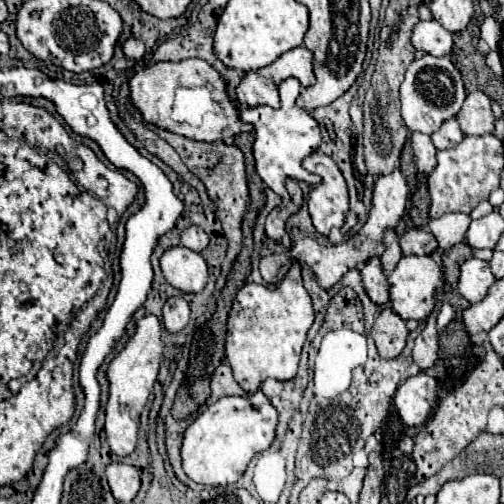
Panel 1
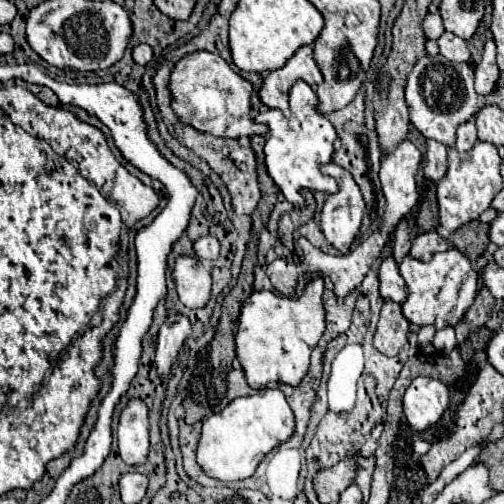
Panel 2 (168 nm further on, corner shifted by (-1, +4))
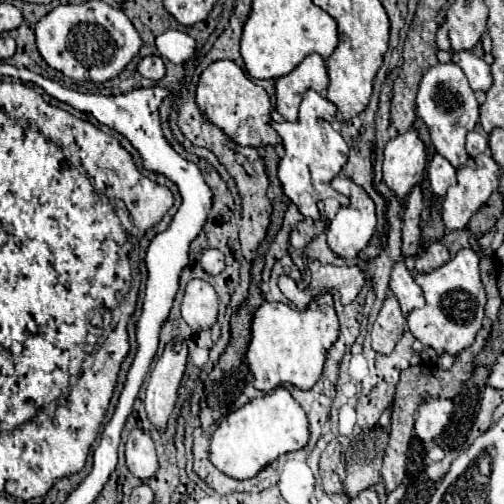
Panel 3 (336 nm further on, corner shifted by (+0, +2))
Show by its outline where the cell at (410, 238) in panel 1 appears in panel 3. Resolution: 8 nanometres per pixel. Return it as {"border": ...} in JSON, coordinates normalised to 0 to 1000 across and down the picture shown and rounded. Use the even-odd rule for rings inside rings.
{"border":[[[865,478],[837,506],[825,510],[825,538],[829,542],[853,542],[853,538],[885,526],[893,514],[897,510],[893,510],[889,494],[873,478]]]}

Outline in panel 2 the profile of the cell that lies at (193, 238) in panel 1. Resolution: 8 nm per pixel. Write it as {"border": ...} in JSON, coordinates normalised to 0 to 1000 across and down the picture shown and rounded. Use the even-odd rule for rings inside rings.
{"border":[[[403,466],[383,482],[383,494],[395,514],[431,514],[435,510],[435,478],[419,466]]]}

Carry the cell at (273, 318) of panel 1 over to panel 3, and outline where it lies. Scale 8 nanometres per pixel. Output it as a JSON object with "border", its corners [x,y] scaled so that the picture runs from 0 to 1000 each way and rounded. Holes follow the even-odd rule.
{"border":[[[639,581],[595,617],[567,601],[532,601],[504,621],[500,677],[488,700],[492,724],[508,748],[508,772],[532,780],[556,764],[583,764],[591,772],[619,772],[639,748],[647,700],[671,677],[675,641],[663,617],[659,581]]]}

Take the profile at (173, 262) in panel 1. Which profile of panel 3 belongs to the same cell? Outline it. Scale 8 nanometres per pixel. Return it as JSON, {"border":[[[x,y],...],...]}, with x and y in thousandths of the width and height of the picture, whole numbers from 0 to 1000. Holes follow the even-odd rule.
{"border":[[[381,554],[373,562],[361,597],[361,629],[389,657],[417,653],[429,641],[433,585],[413,558]]]}

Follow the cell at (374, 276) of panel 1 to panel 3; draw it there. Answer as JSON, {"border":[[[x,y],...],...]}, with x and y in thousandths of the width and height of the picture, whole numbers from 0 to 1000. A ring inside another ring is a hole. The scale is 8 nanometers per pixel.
{"border":[[[802,518],[782,526],[778,550],[774,550],[774,573],[790,589],[790,601],[794,601],[802,625],[810,625],[817,613],[829,613],[829,609],[841,605],[837,573],[821,562],[821,550],[806,534]]]}

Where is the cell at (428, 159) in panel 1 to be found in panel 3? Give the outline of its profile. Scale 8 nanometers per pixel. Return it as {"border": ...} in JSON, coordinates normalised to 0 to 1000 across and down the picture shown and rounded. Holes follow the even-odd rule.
{"border":[[[861,308],[857,323],[849,331],[849,351],[853,351],[857,379],[869,391],[881,391],[885,379],[889,379],[889,371],[897,371],[905,363],[905,335],[877,308]]]}

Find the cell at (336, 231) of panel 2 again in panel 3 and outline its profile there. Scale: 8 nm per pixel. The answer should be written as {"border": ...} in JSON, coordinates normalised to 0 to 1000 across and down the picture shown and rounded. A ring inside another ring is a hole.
{"border":[[[683,347],[667,351],[667,355],[659,359],[659,371],[663,371],[671,383],[687,387],[687,391],[694,395],[694,407],[690,407],[690,411],[675,411],[671,427],[655,438],[651,458],[647,458],[647,466],[651,466],[651,490],[655,490],[663,502],[671,502],[675,510],[683,510],[683,514],[702,514],[714,498],[722,498],[722,494],[730,490],[730,478],[734,478],[734,470],[742,466],[742,454],[746,454],[746,411],[742,411],[742,399],[730,391],[730,383],[726,383],[718,371],[702,367],[702,363],[698,363],[690,351],[683,351]]]}

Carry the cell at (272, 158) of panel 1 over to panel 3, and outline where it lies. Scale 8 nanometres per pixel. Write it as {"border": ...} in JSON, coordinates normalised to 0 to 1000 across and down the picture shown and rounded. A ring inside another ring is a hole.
{"border":[[[607,181],[587,244],[571,244],[552,232],[544,232],[540,244],[548,264],[560,272],[560,288],[563,288],[563,312],[556,315],[556,331],[552,331],[552,351],[563,367],[563,383],[575,391],[575,399],[595,415],[603,431],[615,431],[623,438],[635,435],[627,399],[663,391],[675,399],[675,407],[690,407],[690,395],[683,387],[671,387],[655,371],[655,359],[671,351],[671,343],[679,339],[690,315],[690,288],[679,276],[679,268],[663,260],[655,244],[663,228],[667,228],[663,204],[655,204],[647,192],[639,192],[627,181]]]}

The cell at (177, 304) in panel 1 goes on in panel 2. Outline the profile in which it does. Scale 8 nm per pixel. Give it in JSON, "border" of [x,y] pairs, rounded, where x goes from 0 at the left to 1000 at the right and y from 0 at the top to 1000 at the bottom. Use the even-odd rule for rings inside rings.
{"border":[[[351,625],[347,637],[327,637],[315,653],[315,673],[312,673],[312,704],[308,704],[308,720],[312,720],[312,736],[323,748],[327,740],[335,740],[363,677],[375,669],[379,661],[379,641],[375,629],[367,625]]]}

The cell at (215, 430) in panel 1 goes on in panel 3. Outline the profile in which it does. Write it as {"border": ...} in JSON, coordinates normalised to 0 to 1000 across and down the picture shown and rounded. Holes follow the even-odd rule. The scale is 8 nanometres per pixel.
{"border":[[[552,768],[524,788],[500,792],[484,808],[460,815],[433,843],[417,879],[417,915],[464,946],[464,950],[500,950],[524,927],[544,919],[556,903],[591,895],[615,875],[615,839],[603,812],[587,800],[567,768]]]}

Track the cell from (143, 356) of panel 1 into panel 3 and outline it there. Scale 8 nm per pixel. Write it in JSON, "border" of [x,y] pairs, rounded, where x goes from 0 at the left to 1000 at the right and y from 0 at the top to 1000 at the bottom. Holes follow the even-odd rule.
{"border":[[[266,851],[250,875],[250,923],[258,938],[282,954],[313,935],[313,907],[306,875],[282,851]]]}

